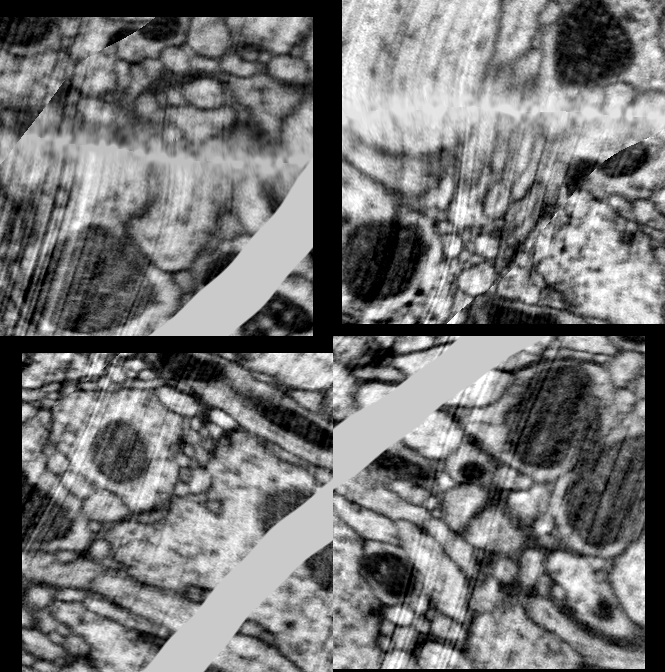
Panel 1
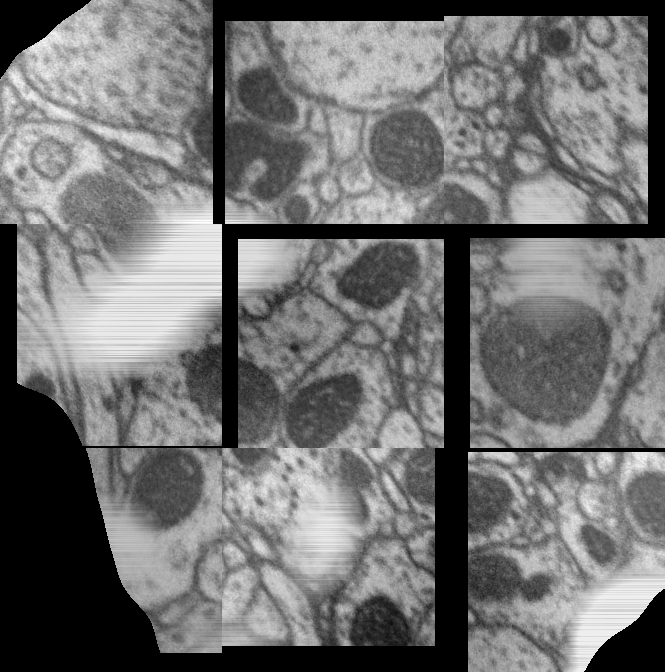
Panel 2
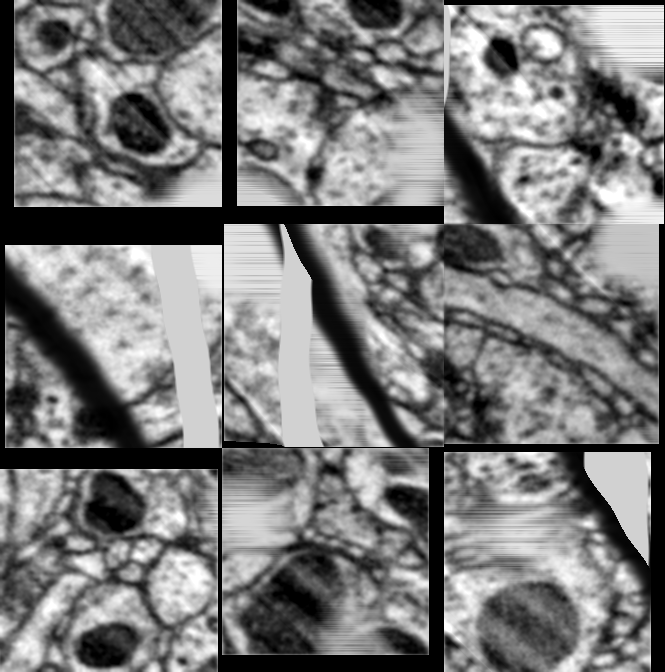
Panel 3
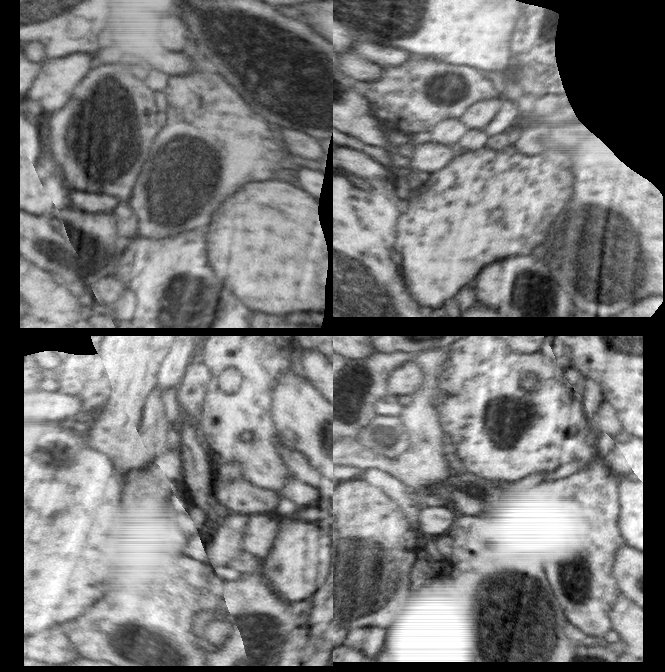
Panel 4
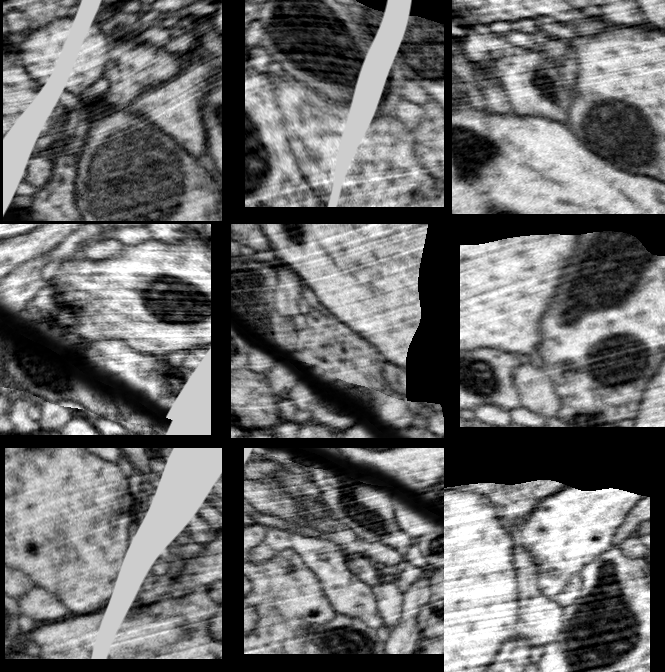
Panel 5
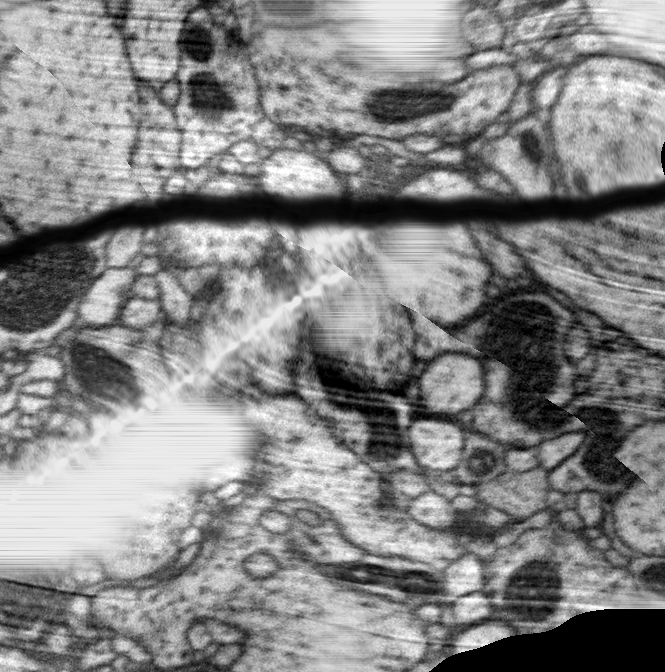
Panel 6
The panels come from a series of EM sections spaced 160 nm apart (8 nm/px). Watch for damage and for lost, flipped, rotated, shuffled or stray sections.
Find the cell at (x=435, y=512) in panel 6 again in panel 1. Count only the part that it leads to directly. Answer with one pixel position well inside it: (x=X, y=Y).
(x=445, y=585)

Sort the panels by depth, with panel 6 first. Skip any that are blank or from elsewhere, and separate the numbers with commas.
6, 5, 1, 3, 4, 2

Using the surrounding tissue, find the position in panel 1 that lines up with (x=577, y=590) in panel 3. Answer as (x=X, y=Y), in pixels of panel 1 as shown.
(x=151, y=415)

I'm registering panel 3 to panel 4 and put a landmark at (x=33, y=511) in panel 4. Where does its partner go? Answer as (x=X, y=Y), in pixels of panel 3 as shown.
(x=101, y=289)

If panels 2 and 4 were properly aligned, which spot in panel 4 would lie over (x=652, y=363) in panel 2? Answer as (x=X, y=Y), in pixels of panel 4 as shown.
(x=414, y=243)

